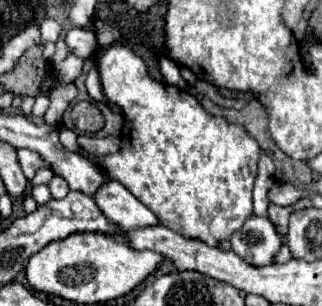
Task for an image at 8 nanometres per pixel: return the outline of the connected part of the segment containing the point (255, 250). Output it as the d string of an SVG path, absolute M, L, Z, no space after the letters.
M250 216L244 226L230 238L232 250L252 266L274 264L274 256L284 244L284 236L268 216Z

